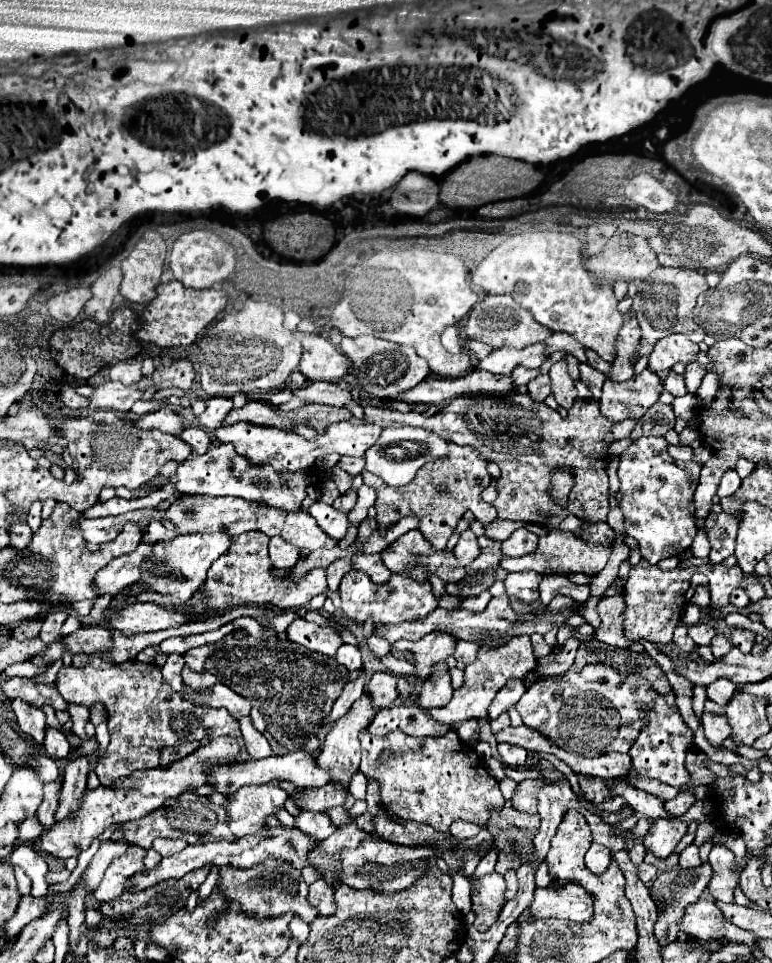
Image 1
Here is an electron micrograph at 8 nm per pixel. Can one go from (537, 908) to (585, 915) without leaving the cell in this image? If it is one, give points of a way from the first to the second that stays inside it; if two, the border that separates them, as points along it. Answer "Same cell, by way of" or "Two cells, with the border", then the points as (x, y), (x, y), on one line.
Same cell, by way of (575, 914)

